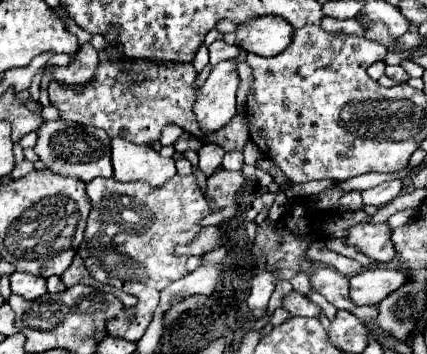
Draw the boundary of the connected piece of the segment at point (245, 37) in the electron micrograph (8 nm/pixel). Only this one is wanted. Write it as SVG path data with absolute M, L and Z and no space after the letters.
M254 16L236 28L236 46L258 56L276 56L290 44L294 28L280 16Z

